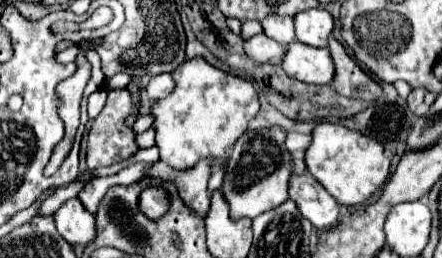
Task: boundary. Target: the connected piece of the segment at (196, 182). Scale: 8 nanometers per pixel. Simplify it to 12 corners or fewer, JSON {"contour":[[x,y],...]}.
{"contour":[[211,157],[189,169],[159,161],[145,177],[173,181],[195,213],[207,215]]}

